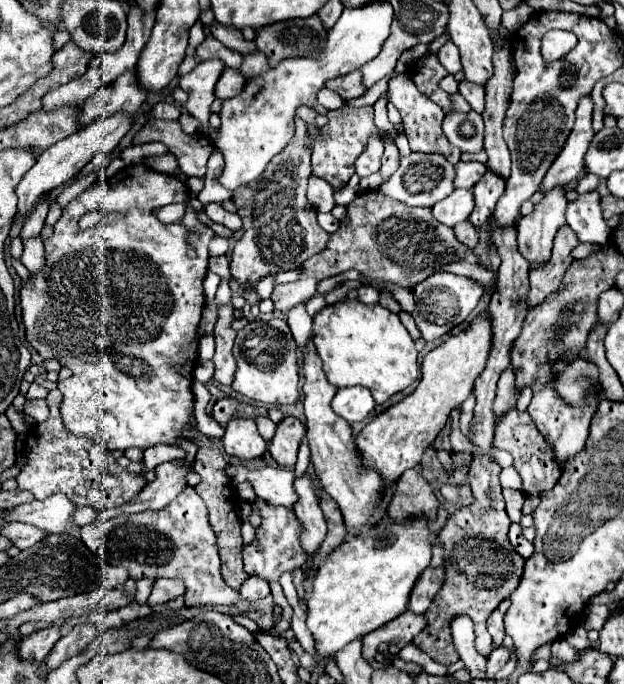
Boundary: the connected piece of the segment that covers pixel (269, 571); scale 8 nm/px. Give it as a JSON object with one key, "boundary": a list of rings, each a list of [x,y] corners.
{"boundary":[[[257,498],[255,508],[259,510],[261,524],[255,528],[255,540],[251,544],[243,544],[243,562],[245,562],[245,572],[249,576],[259,576],[267,582],[277,582],[281,574],[293,572],[297,568],[303,568],[307,564],[307,552],[301,546],[301,534],[303,526],[295,514],[293,508],[285,506],[271,506]]]}

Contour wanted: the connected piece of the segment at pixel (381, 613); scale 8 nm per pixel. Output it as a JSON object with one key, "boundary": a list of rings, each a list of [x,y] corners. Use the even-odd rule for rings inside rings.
{"boundary":[[[413,518],[407,524],[397,524],[387,520],[379,528],[373,528],[353,540],[343,542],[337,550],[333,550],[325,562],[317,568],[311,586],[311,598],[307,600],[307,628],[315,638],[315,650],[321,658],[333,658],[343,646],[353,642],[355,638],[363,638],[365,634],[381,628],[391,622],[399,614],[407,610],[409,592],[419,578],[419,574],[429,566],[431,560],[431,544],[433,536],[429,534],[429,526],[423,518]]]}

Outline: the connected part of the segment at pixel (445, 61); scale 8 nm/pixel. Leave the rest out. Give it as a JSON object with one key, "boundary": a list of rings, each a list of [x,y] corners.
{"boundary":[[[451,40],[437,52],[437,58],[439,58],[439,62],[443,64],[443,68],[445,68],[449,74],[455,74],[455,72],[461,70],[459,50],[457,50],[457,46],[455,46]]]}

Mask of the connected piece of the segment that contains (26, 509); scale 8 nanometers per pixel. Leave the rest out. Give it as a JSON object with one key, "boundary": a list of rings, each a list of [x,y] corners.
{"boundary":[[[53,494],[47,500],[35,500],[29,504],[21,504],[15,510],[5,512],[7,522],[19,520],[47,530],[49,534],[75,534],[79,536],[79,526],[73,522],[77,506],[65,494]]]}

